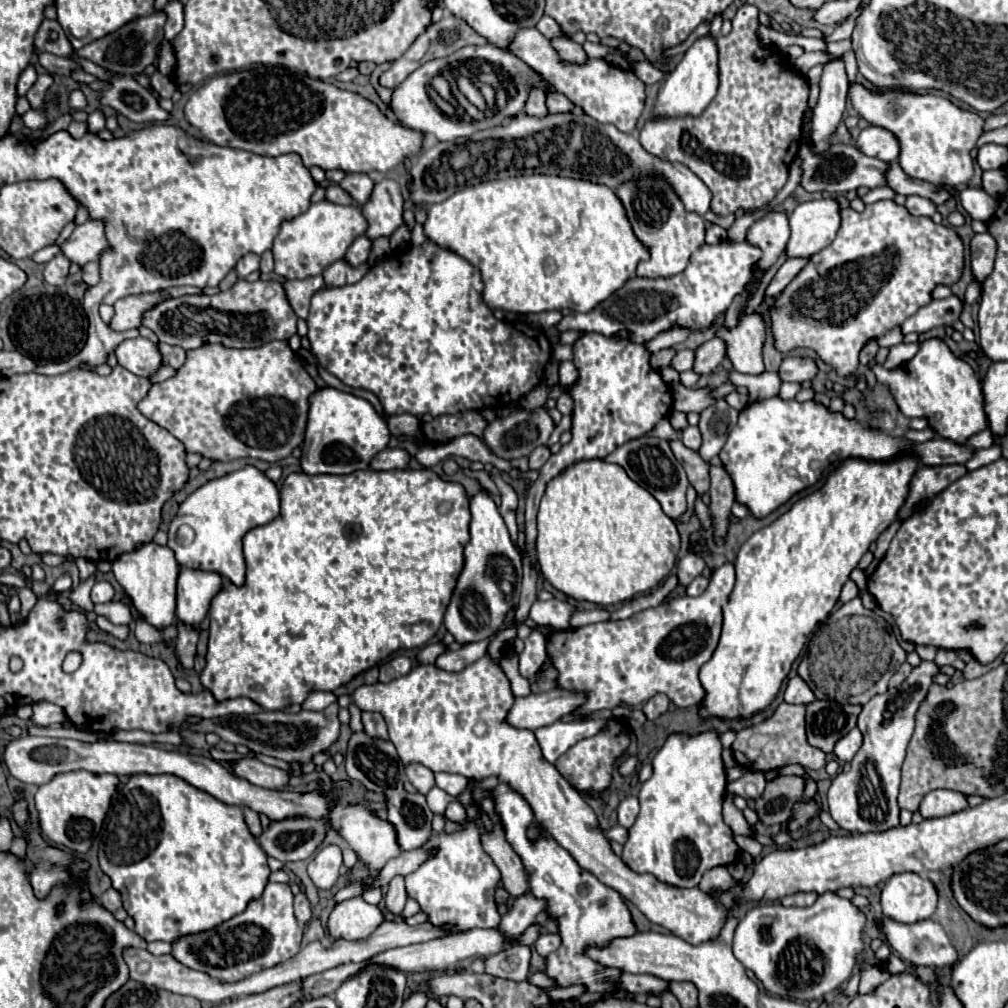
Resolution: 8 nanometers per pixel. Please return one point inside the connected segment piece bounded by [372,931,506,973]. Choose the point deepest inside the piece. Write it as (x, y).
(449, 952)

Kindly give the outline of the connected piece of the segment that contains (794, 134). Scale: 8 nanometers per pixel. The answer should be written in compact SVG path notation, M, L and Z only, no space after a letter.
M742 5L738 11L736 11L736 17L732 19L732 31L730 35L726 37L718 37L716 39L716 47L718 47L718 69L720 69L720 85L718 85L718 95L712 99L712 103L706 107L706 111L700 115L700 117L678 117L678 119L660 119L660 121L648 121L644 125L644 129L640 131L640 143L642 147L662 159L662 161L680 161L682 165L686 165L694 175L698 175L706 185L708 189L712 191L714 199L712 199L712 211L718 213L718 215L728 215L728 213L734 213L736 209L744 209L744 211L756 211L760 209L762 205L766 205L768 201L772 201L776 197L776 193L784 187L784 183L788 181L788 167L790 163L796 159L798 155L798 147L800 147L800 141L802 141L802 119L804 119L804 111L806 111L806 99L808 99L808 83L806 83L806 77L800 75L798 71L794 71L790 65L788 65L788 57L784 57L782 53L770 49L766 51L766 47L758 47L758 37L754 35L758 27L758 9L754 5Z

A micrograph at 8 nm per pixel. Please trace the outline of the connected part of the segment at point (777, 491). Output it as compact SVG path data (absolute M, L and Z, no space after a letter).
M770 397L754 401L740 411L738 423L732 429L720 459L736 489L736 501L746 505L750 515L764 519L796 493L812 487L822 479L826 467L846 459L864 461L892 461L896 457L916 455L922 465L950 465L966 463L972 449L948 439L930 439L926 443L912 443L902 437L882 433L878 427L862 425L858 419L846 419L842 413L830 411L818 401L784 401Z

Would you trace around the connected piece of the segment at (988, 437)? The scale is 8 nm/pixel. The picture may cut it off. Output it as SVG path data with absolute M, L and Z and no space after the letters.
M990 428L973 435L968 441L967 446L976 449L989 448L994 444Z

